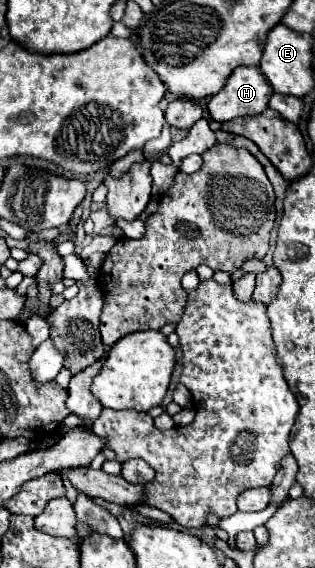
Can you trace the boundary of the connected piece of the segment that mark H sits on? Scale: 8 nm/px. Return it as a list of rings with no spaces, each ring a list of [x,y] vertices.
[[[240,66],[230,74],[226,86],[210,98],[208,112],[216,122],[238,116],[256,116],[268,108],[272,86],[258,66]]]

